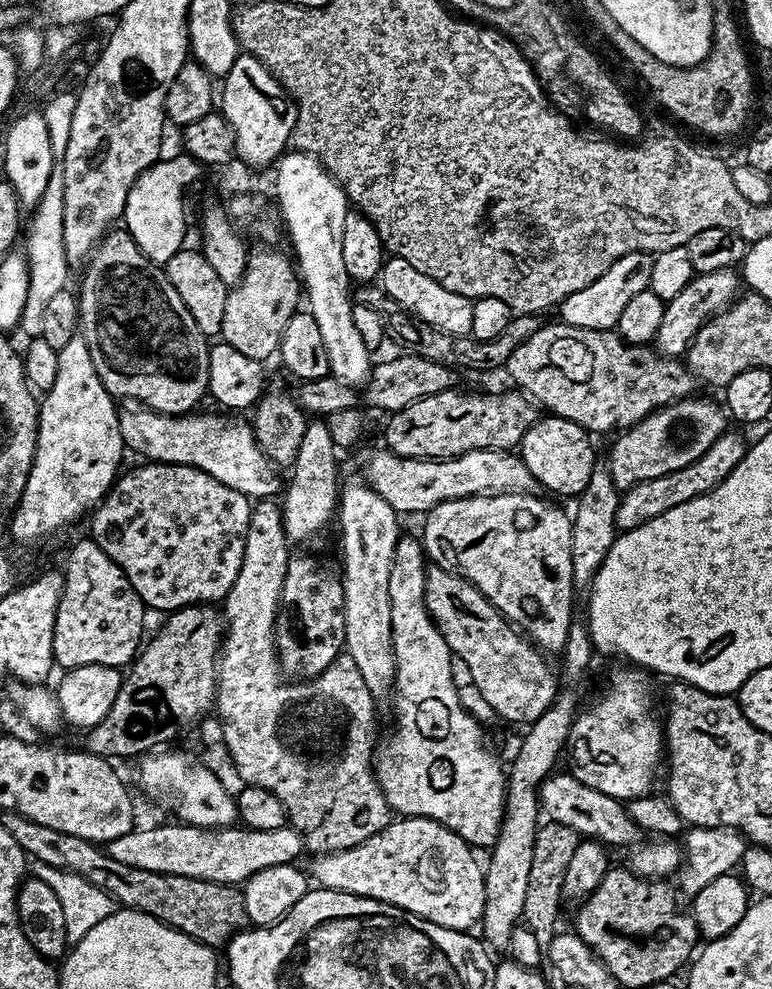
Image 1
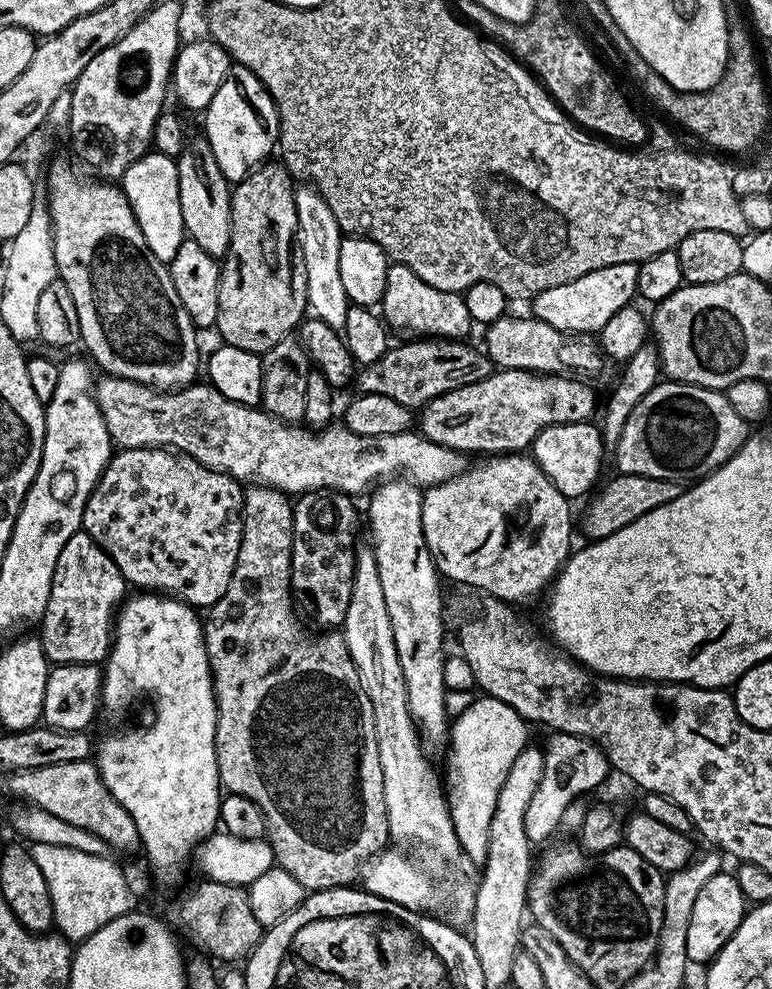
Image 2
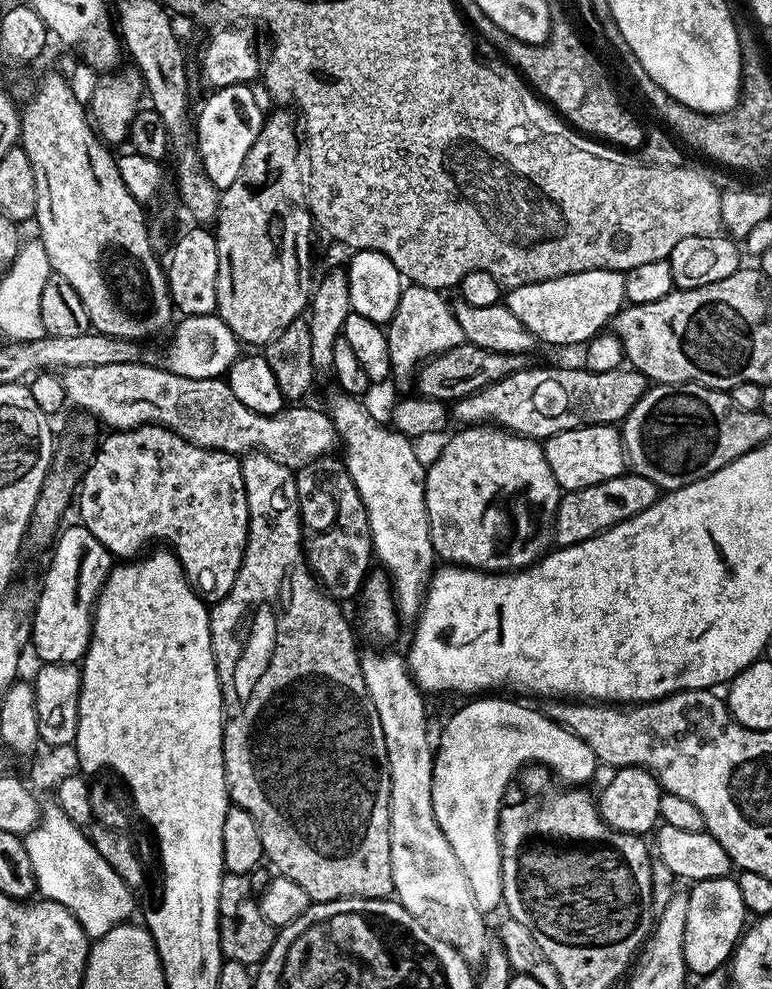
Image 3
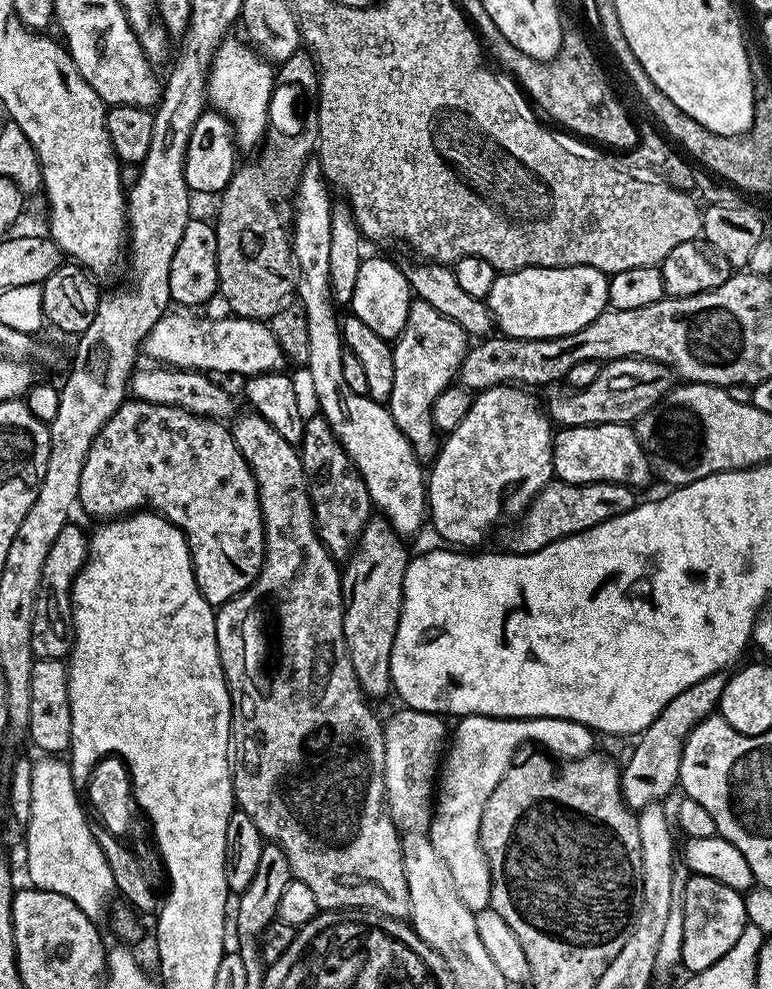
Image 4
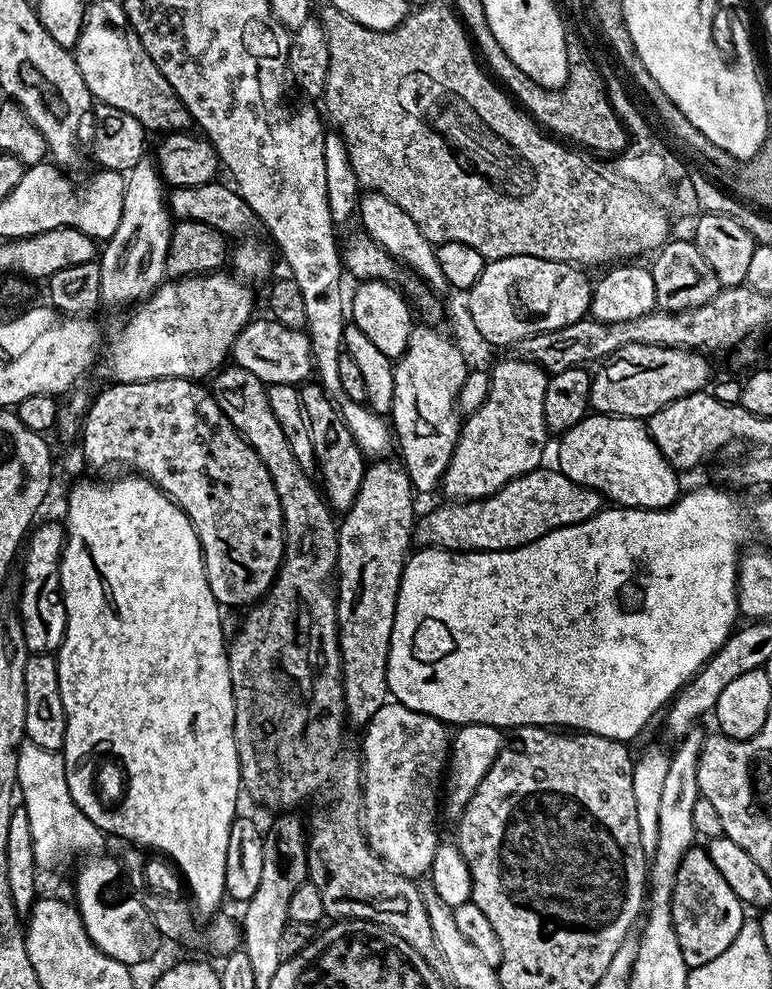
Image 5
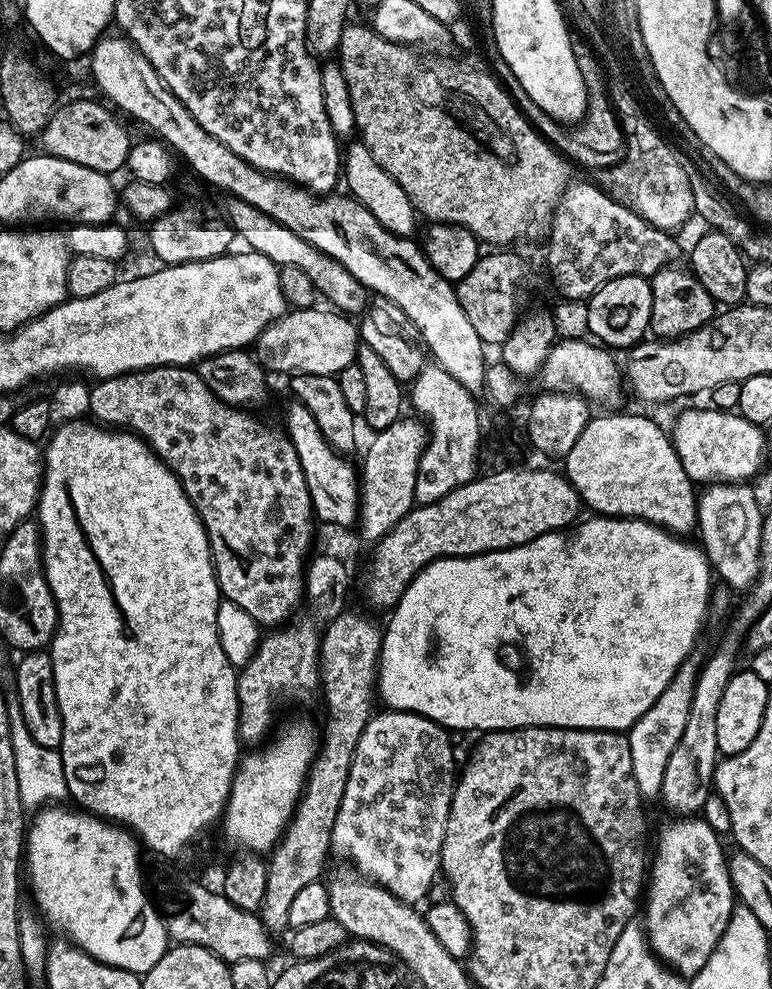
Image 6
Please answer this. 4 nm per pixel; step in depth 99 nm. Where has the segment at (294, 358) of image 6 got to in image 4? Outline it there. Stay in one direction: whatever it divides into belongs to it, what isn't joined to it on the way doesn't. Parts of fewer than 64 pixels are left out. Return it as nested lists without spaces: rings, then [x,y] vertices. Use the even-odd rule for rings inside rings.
[[[188,310],[169,311],[152,327],[150,334],[142,345],[143,355],[148,355],[152,362],[159,362],[164,366],[195,370],[205,374],[216,372],[233,372],[239,378],[257,376],[267,372],[281,371],[286,364],[286,357],[282,346],[278,346],[278,338],[274,338],[271,327],[263,320],[247,320],[241,316],[224,314],[221,320],[211,320],[208,316],[191,316]]]

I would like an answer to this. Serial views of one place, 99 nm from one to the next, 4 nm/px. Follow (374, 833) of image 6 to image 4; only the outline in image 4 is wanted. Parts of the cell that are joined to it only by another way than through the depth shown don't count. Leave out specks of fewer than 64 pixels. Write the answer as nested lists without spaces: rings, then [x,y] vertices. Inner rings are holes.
[[[405,707],[384,724],[384,799],[386,811],[397,829],[420,832],[432,823],[434,815],[434,789],[438,784],[438,765],[446,752],[445,721],[434,712],[416,712]]]

